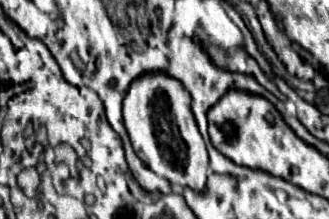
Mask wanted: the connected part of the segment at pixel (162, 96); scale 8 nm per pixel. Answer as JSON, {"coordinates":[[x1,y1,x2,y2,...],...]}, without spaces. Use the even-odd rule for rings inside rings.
{"coordinates":[[150,71,136,77,124,97,124,125,136,155,146,167,168,179,174,187,204,189,208,151,192,115,192,97,178,79,166,71]]}

